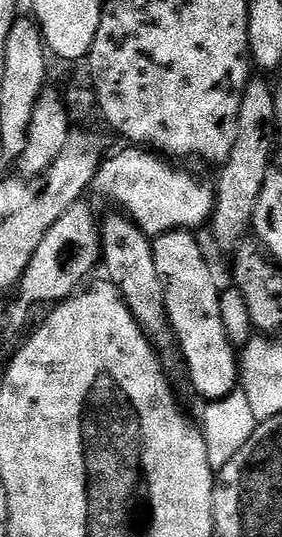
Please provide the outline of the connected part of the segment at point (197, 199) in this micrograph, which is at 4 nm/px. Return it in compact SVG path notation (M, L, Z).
M125 146L122 152L117 152L114 156L106 155L101 161L101 169L95 174L91 188L95 193L98 192L101 196L106 196L113 204L118 204L120 211L128 215L130 220L133 220L142 228L150 238L156 238L161 236L164 232L176 232L178 230L197 230L200 224L208 225L210 223L211 217L213 215L213 202L215 199L215 188L212 183L209 184L197 184L197 180L189 172L184 172L184 167L178 166L176 163L170 162L166 157L140 146Z

